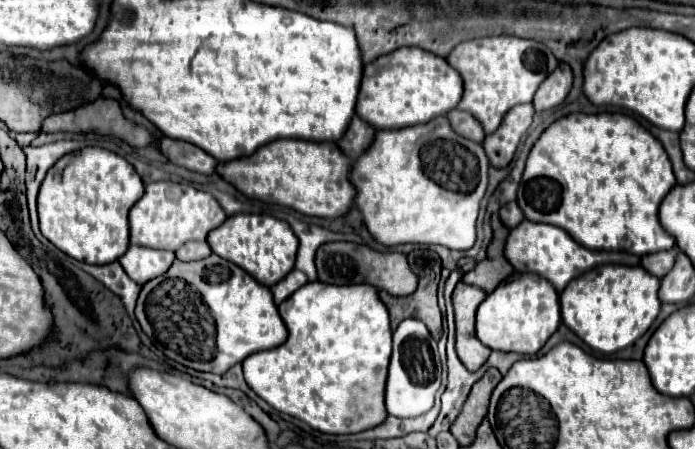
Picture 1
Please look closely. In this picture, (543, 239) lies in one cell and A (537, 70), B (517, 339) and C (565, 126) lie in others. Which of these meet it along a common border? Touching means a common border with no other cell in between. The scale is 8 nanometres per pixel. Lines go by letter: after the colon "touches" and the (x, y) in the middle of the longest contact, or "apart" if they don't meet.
A: apart
B: touches (540, 276)
C: touches (569, 234)

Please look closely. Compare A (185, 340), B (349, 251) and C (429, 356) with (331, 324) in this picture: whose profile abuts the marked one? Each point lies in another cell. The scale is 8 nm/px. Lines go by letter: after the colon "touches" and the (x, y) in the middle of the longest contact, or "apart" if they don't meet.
A: touches (276, 346)
B: touches (348, 284)
C: touches (387, 373)

